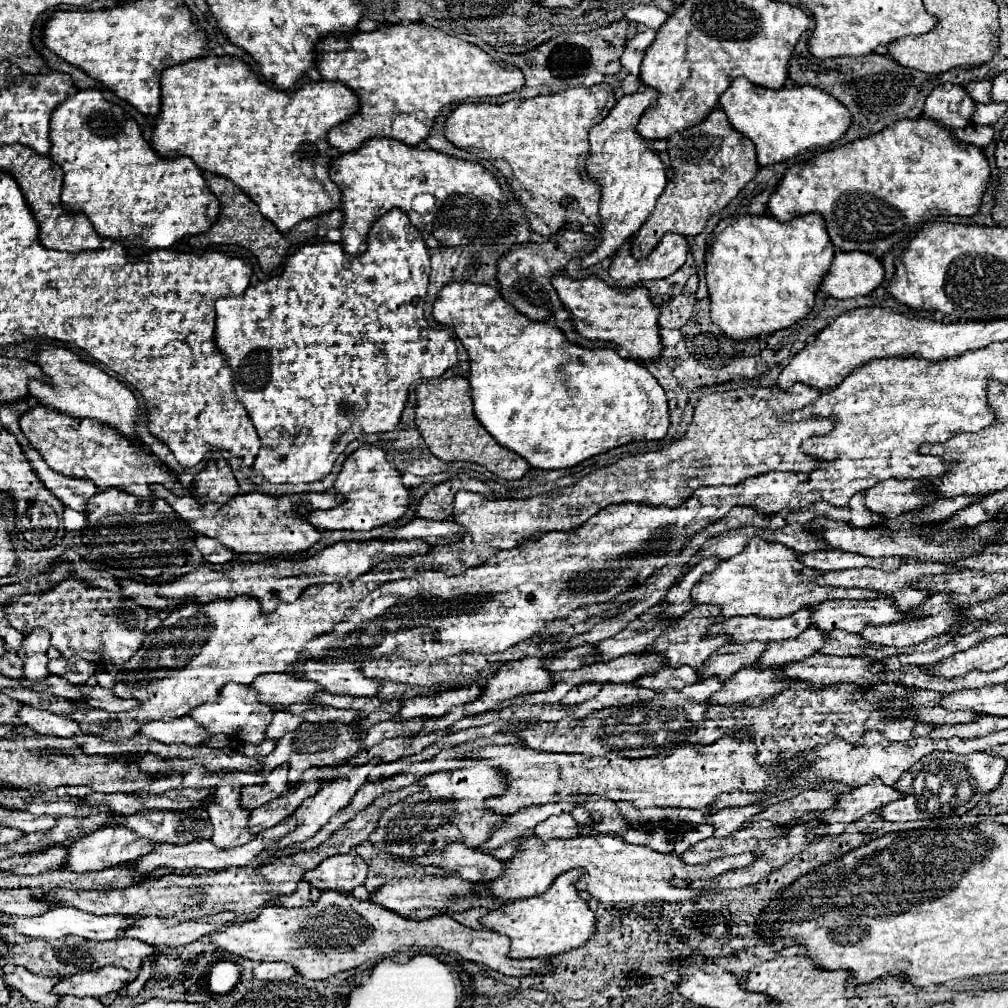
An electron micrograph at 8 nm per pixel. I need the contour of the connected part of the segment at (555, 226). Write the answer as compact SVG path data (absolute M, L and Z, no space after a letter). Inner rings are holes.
M600 83L598 87L574 87L566 91L558 91L554 95L538 95L534 99L524 101L508 101L502 105L492 103L468 103L458 105L450 117L446 119L446 137L456 147L466 149L478 157L492 161L498 171L512 181L514 193L520 197L520 203L526 207L526 215L530 219L532 231L552 237L558 229L566 225L600 225L598 205L602 199L600 185L586 171L586 159L590 157L588 131L598 125L610 109L616 105L612 87L604 87L608 83Z

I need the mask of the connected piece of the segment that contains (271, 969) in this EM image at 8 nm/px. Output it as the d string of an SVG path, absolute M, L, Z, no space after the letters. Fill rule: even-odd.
M254 963L254 977L264 981L276 981L276 979L290 979L296 975L296 969L288 963Z

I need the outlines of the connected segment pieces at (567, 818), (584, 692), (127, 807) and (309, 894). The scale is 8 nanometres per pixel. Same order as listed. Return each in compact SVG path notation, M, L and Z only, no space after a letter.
M562 813L562 815L550 817L544 823L540 823L534 829L534 835L540 837L542 841L548 841L548 839L554 839L554 837L568 839L568 837L576 837L578 829L576 829L576 821L572 819L572 815L570 813Z
M592 683L592 685L578 685L576 689L572 689L562 699L562 705L578 705L578 703L584 703L584 701L596 697L598 691L600 691L600 685L596 685L596 683Z
M108 793L106 807L118 815L132 815L138 809L144 809L144 801L140 795L132 793Z
M306 881L298 883L298 889L292 895L282 895L278 897L278 903L282 907L302 907L302 905L312 905L316 899L320 897L318 889L312 889L312 885L308 885Z

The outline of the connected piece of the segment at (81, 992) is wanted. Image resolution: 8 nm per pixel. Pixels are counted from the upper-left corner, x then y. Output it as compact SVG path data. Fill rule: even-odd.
M102 967L96 971L82 971L70 977L58 977L54 985L54 995L74 995L74 997L102 997L112 991L120 991L126 983L134 981L136 975L120 967Z

